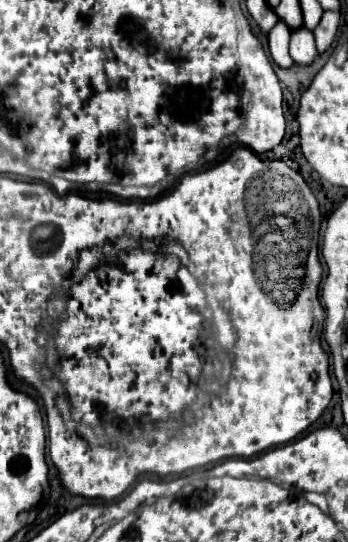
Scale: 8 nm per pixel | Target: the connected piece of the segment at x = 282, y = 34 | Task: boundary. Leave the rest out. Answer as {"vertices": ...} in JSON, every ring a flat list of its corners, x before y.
{"vertices":[[278,21,272,31,268,33,268,43,270,43,270,55,280,67,290,67,294,61,288,53,288,41,290,41,290,29,284,25,284,21]]}

